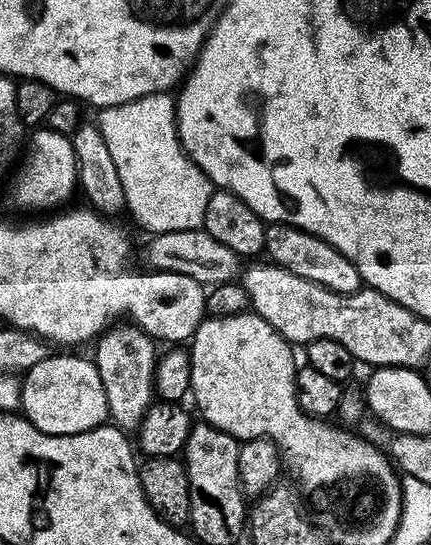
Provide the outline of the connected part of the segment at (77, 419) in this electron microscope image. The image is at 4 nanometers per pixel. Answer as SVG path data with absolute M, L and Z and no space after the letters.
M77 353L50 355L45 361L33 365L21 379L21 411L27 420L37 429L50 435L76 435L102 427L108 422L105 385L95 363L90 358L79 357Z

